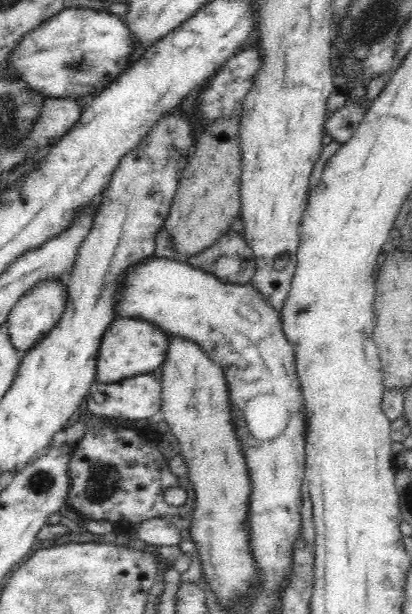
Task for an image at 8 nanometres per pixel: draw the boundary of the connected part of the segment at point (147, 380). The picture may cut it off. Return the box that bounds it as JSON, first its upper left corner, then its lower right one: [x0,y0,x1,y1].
[87,373,162,420]

